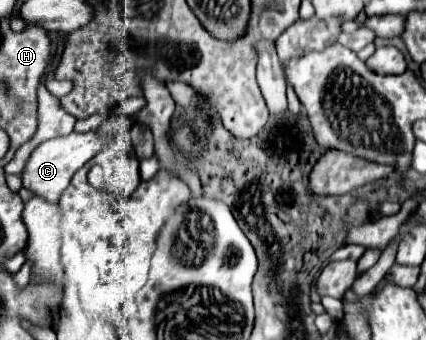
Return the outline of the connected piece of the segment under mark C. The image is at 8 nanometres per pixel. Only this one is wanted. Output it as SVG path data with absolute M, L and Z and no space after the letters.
M96 131L90 133L70 133L66 137L58 137L58 139L50 139L40 143L32 155L26 161L26 167L20 173L22 185L26 189L30 189L34 195L46 199L48 203L58 203L62 191L68 187L72 175L86 163L90 161L102 147L104 147L106 139L100 137Z

